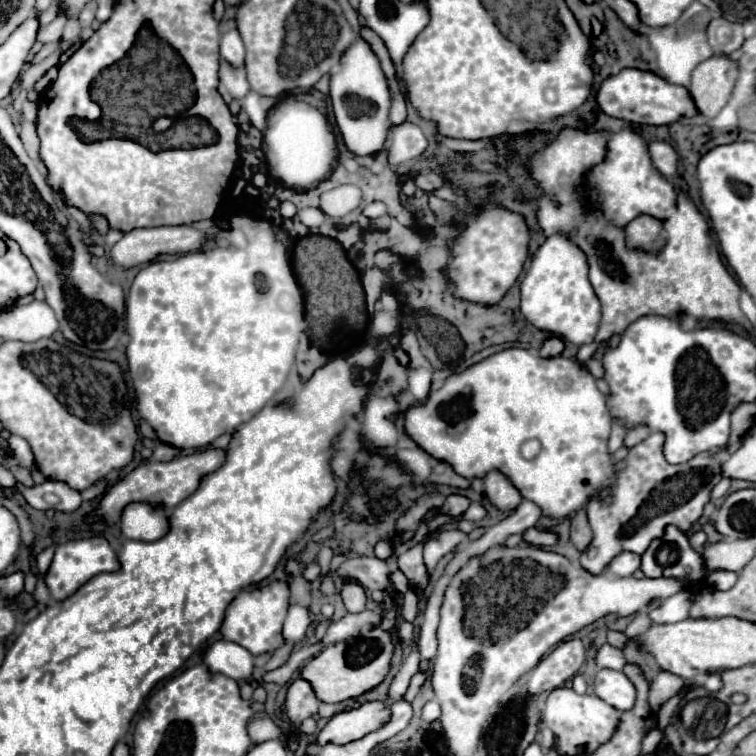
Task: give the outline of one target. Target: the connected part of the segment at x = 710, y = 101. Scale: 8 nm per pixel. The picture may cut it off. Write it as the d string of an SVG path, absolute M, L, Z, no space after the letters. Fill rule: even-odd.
M724 55L710 57L692 71L692 83L688 91L702 117L712 119L722 111L732 93L736 75L736 61Z

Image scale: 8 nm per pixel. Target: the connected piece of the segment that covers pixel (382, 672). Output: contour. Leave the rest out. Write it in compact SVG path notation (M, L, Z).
M392 613L392 625L376 627L374 637L356 637L352 641L340 641L324 647L316 657L306 661L300 669L300 677L308 681L316 693L316 699L322 703L340 703L352 697L374 689L386 677L392 657L390 629L396 623L396 613Z

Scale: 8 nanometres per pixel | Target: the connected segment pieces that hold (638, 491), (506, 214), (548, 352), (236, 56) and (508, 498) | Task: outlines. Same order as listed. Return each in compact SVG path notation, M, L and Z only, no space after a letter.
M650 433L650 437L630 449L624 467L616 473L614 485L610 487L610 503L596 495L588 499L586 511L594 539L580 553L580 565L592 575L604 573L608 563L622 551L642 555L654 539L662 537L666 525L676 525L682 531L690 529L710 501L712 487L722 479L720 461L714 453L702 453L682 465L670 465L662 455L662 443L662 433Z
M484 209L470 215L464 233L452 247L452 261L446 277L454 287L456 297L474 303L498 303L512 287L528 257L528 229L522 215L512 211Z
M550 337L544 341L540 353L542 353L542 357L556 357L562 353L562 349L564 349L564 341L560 337Z
M228 31L220 37L220 57L230 63L232 67L244 65L244 45L238 31Z
M490 471L484 477L484 495L500 511L512 511L522 501L520 491L514 487L514 483L510 483L510 479L502 471Z

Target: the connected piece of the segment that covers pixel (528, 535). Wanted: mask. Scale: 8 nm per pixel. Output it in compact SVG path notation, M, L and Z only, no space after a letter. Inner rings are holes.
M532 527L532 529L524 531L524 541L538 545L538 547L544 547L544 545L556 545L560 541L560 537L554 531L540 531L540 529Z

